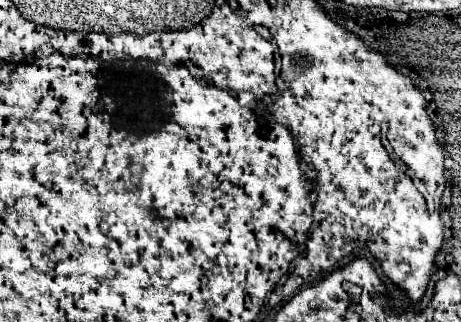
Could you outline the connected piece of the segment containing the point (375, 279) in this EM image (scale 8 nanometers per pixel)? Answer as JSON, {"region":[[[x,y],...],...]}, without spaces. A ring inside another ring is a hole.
{"region":[[[360,257],[360,259],[354,259],[354,263],[346,265],[344,269],[340,269],[342,273],[342,279],[344,281],[350,281],[370,293],[378,293],[378,291],[386,291],[384,283],[380,281],[380,277],[374,273],[374,267],[368,259]]]}

